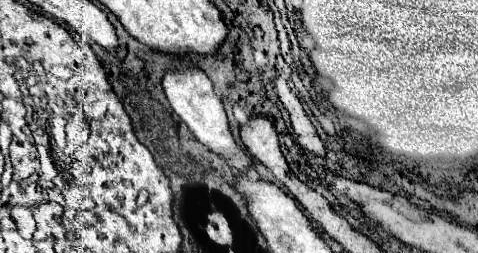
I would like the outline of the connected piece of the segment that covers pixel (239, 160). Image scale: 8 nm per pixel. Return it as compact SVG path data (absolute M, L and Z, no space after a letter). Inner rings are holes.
M198 67L186 71L170 71L164 75L162 85L172 109L188 125L188 129L196 135L200 143L204 143L212 153L220 155L234 173L248 173L250 169L254 169L250 155L234 141L222 99L214 93L212 81L206 77L204 71L200 71Z

